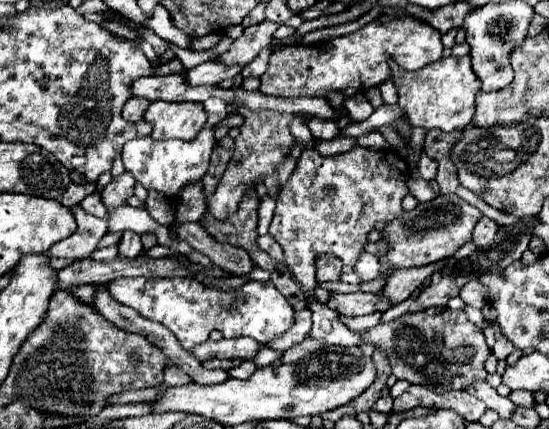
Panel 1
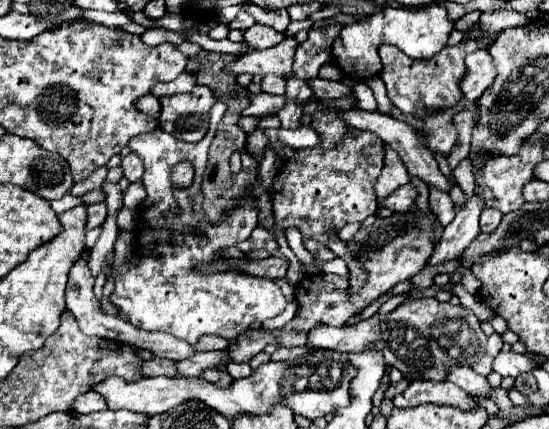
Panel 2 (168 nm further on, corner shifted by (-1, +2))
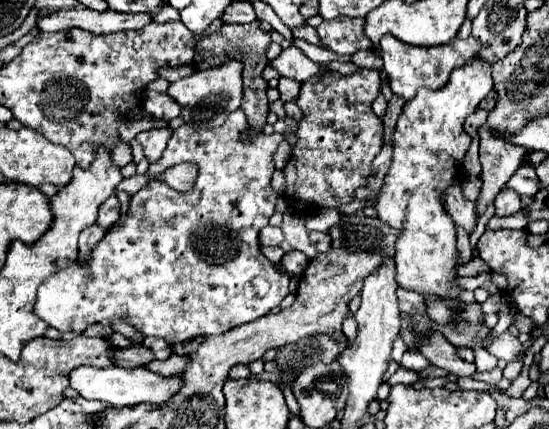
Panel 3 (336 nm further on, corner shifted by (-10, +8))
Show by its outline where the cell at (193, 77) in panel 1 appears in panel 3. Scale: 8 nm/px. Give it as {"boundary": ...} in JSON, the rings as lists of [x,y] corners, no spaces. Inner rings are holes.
{"boundary":[[[290,46],[286,50],[282,50],[282,54],[272,62],[272,66],[284,76],[284,78],[292,78],[296,82],[304,82],[310,76],[316,76],[320,72],[324,72],[324,68],[320,64],[314,64],[308,56],[304,56],[298,48]]]}

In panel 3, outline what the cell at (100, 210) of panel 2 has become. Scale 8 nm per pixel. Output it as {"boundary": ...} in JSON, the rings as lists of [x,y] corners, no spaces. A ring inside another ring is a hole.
{"boundary":[[[110,196],[102,206],[100,206],[100,214],[98,214],[98,224],[106,230],[108,226],[116,224],[116,220],[120,218],[120,202],[116,196]]]}

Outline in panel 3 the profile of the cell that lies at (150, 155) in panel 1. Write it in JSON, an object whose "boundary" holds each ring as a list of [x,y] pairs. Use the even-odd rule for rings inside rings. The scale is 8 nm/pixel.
{"boundary":[[[236,110],[228,116],[228,120],[218,126],[218,128],[212,128],[212,130],[194,130],[192,126],[184,124],[180,128],[174,130],[164,154],[160,160],[152,162],[146,176],[150,178],[148,184],[138,190],[132,200],[130,200],[130,208],[128,208],[128,214],[124,220],[118,220],[112,228],[108,228],[106,236],[92,248],[90,252],[90,258],[84,262],[84,266],[76,260],[72,262],[68,268],[62,268],[60,272],[48,276],[38,292],[36,292],[36,304],[34,304],[34,312],[38,318],[42,318],[48,326],[60,330],[60,332],[84,332],[90,324],[96,324],[96,322],[102,322],[102,320],[116,320],[116,318],[122,318],[126,320],[128,324],[132,324],[136,330],[140,330],[144,336],[156,336],[156,338],[164,338],[168,344],[176,344],[176,342],[188,342],[188,340],[194,340],[196,336],[212,336],[212,334],[224,334],[226,330],[230,328],[236,328],[240,324],[246,324],[246,322],[252,322],[260,316],[266,316],[272,312],[272,308],[276,308],[284,296],[288,296],[288,280],[290,276],[286,272],[280,272],[276,264],[272,264],[262,252],[260,252],[260,242],[258,242],[258,234],[264,226],[268,226],[268,220],[270,216],[274,214],[274,204],[276,204],[276,198],[278,194],[272,190],[270,186],[270,178],[272,178],[272,172],[274,172],[274,150],[278,148],[278,144],[284,140],[282,134],[274,132],[270,136],[266,134],[248,134],[248,122],[246,122],[246,114],[242,110]],[[180,162],[192,162],[196,164],[198,168],[198,178],[196,178],[196,184],[186,190],[186,192],[178,192],[178,190],[172,190],[166,182],[158,180],[158,176],[180,164]]]}

